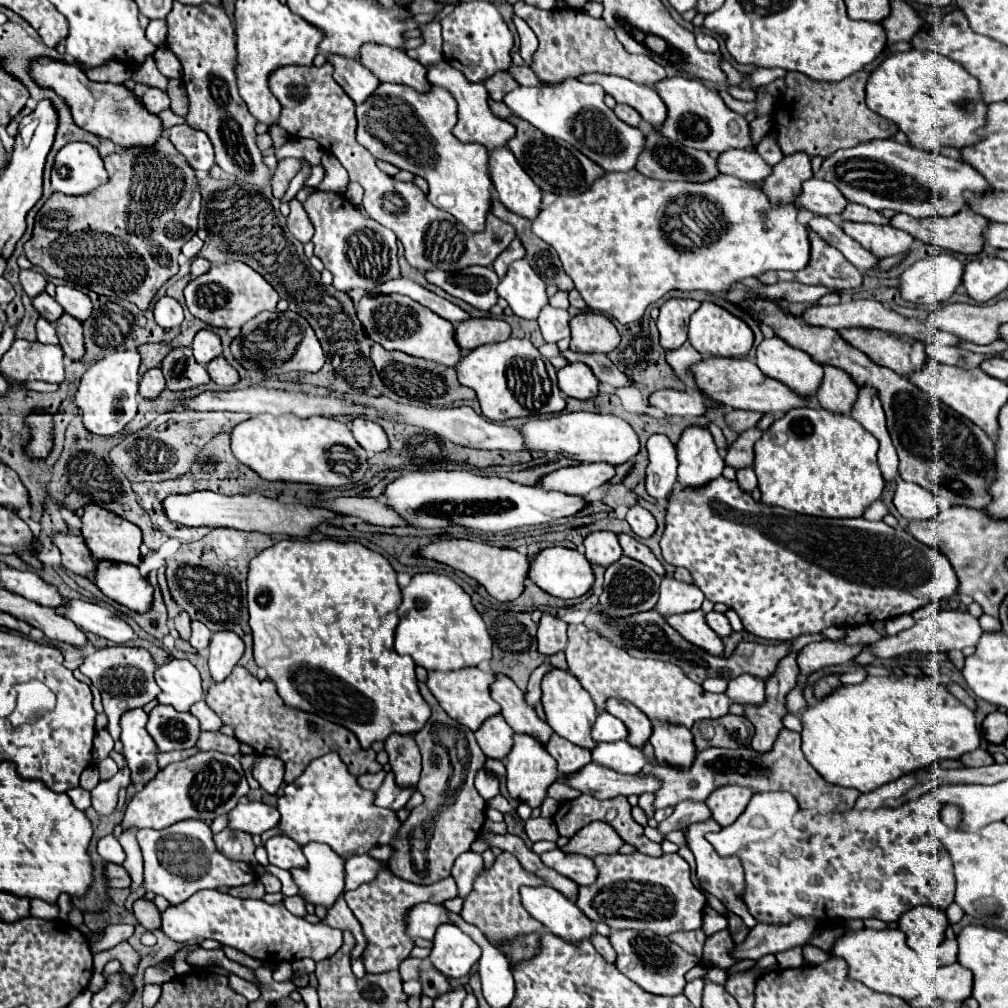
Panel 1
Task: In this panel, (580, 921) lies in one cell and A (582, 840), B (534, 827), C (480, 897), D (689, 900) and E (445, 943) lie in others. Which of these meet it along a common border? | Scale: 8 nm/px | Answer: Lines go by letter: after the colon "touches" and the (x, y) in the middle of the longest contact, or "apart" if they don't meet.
A: apart
B: apart
C: touches (526, 909)
D: touches (583, 912)
E: apart

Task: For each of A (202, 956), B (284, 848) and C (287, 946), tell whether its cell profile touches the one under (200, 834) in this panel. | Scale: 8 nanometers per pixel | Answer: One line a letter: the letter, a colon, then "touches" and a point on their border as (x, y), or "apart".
A: apart
B: apart
C: touches (193, 894)

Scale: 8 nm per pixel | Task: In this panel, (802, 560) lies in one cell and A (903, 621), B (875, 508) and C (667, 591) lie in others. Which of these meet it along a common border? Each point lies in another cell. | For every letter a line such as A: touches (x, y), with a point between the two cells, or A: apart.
A: touches (897, 615)
B: touches (870, 519)
C: touches (699, 589)

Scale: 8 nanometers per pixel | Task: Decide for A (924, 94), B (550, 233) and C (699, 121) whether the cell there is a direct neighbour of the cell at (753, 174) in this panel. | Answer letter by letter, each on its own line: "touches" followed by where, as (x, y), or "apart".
A: apart
B: touches (737, 177)
C: touches (736, 147)

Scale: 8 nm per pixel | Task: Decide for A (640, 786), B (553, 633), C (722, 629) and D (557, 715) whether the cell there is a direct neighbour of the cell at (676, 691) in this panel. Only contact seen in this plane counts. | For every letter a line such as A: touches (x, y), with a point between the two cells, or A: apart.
A: apart
B: touches (566, 636)
C: apart
D: touches (584, 689)

